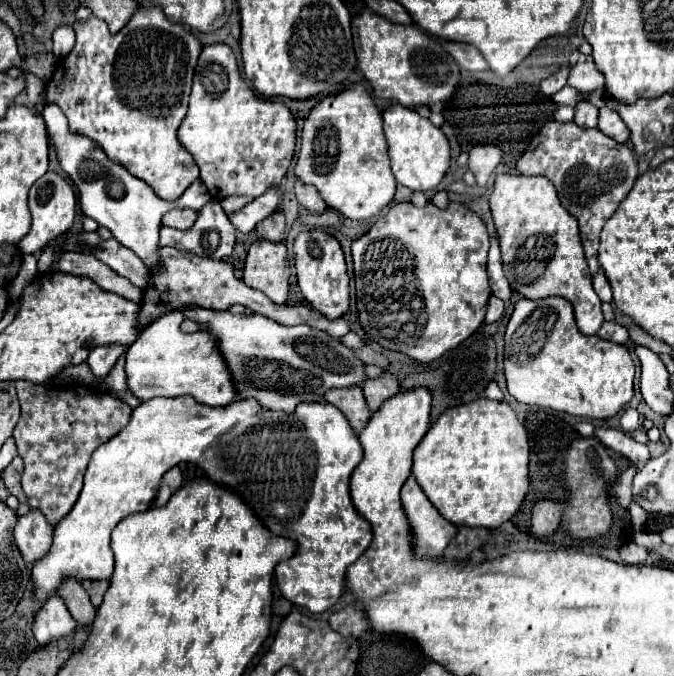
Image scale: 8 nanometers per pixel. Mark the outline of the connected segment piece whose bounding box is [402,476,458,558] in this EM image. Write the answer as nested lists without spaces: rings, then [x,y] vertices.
[[[410,476],[402,486],[402,502],[412,522],[416,554],[418,556],[428,554],[432,558],[440,558],[444,548],[456,536],[458,528],[442,518],[442,514],[428,500],[428,496],[418,486],[414,476]]]

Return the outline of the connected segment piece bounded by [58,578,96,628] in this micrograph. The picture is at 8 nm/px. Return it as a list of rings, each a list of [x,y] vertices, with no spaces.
[[[66,578],[60,588],[58,588],[60,598],[66,602],[68,610],[72,612],[74,620],[86,628],[90,628],[90,622],[94,620],[94,612],[96,608],[92,606],[86,590],[82,588],[82,584],[76,578]]]

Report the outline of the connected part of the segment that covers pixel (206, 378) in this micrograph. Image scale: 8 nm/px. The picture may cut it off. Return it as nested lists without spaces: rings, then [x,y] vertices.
[[[172,312],[160,316],[156,322],[142,330],[140,338],[126,352],[126,374],[130,392],[140,398],[140,402],[154,396],[194,396],[200,404],[206,406],[224,406],[236,400],[236,388],[232,374],[216,348],[216,336],[210,332],[184,334],[180,330],[182,314]]]

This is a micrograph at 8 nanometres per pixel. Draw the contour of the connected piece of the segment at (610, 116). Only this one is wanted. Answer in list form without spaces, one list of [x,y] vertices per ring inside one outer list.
[[[602,106],[600,108],[598,130],[602,130],[606,136],[610,136],[612,140],[616,140],[620,144],[628,142],[628,128],[624,126],[622,118],[618,116],[618,112],[612,106]]]

